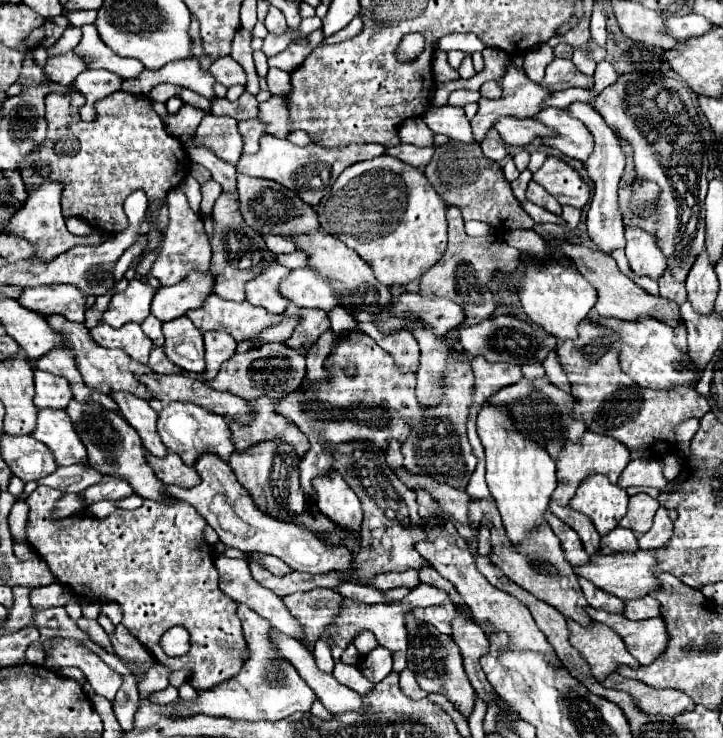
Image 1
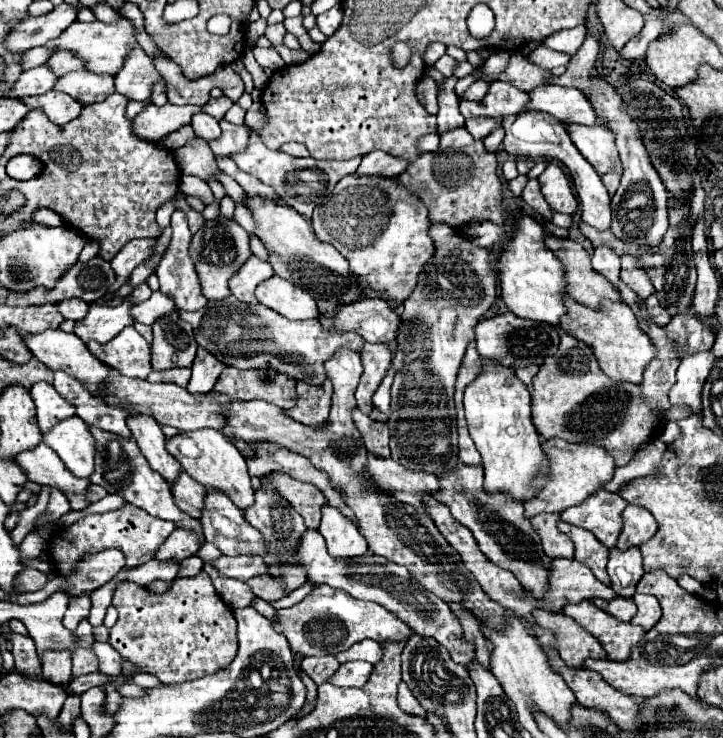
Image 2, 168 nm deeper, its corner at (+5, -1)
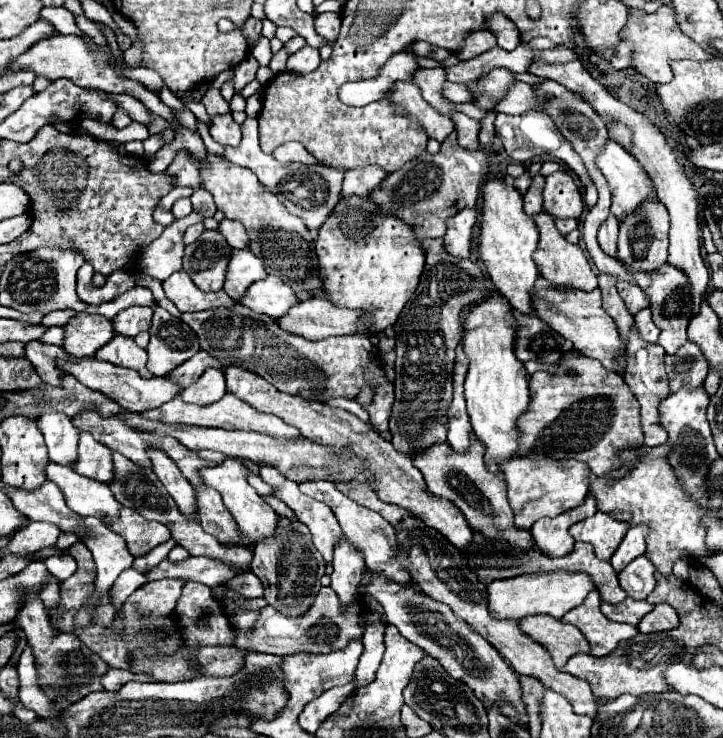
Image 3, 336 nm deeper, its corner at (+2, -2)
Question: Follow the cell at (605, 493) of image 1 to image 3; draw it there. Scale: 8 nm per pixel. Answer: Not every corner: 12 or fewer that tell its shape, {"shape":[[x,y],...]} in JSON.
{"shape":[[601,510],[569,528],[575,540],[613,556],[629,522]]}

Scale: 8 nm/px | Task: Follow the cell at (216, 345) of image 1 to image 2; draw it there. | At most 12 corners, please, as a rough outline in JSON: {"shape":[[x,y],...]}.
{"shape":[[198,349],[190,393],[210,393],[224,367],[212,353]]}

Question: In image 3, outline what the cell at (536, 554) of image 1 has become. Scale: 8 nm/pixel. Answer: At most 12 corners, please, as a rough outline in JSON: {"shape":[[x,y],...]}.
{"shape":[[477,438],[417,454],[429,492],[453,502],[473,532],[531,550],[513,524],[505,480]]}

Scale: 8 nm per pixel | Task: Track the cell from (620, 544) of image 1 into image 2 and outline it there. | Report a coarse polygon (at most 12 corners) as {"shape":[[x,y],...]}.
{"shape":[[610,549],[614,593],[630,599],[644,575],[640,549]]}

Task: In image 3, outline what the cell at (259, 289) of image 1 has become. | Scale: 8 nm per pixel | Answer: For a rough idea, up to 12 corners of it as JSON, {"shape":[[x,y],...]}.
{"shape":[[233,250],[223,290],[239,302],[267,278],[251,250]]}

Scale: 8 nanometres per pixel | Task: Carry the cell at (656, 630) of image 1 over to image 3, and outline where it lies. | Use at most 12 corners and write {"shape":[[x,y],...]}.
{"shape":[[599,592],[569,610],[561,622],[577,626],[593,648],[607,656],[639,630],[607,620]]}

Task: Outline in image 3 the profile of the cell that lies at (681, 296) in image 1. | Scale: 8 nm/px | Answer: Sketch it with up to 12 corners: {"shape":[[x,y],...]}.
{"shape":[[651,308],[635,314],[637,328],[645,340],[657,342],[659,328]]}

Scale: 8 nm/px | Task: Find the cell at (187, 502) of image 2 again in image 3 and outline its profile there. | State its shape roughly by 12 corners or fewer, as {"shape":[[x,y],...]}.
{"shape":[[193,486],[197,518],[205,532],[229,546],[237,524],[221,494]]}

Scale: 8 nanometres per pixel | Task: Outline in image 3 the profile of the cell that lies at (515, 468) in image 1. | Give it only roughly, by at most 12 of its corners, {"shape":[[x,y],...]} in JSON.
{"shape":[[495,294],[465,320],[467,412],[485,464],[519,454],[531,404]]}

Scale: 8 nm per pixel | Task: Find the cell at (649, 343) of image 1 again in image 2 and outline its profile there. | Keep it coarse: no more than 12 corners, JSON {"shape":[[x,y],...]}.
{"shape":[[566,297],[564,333],[614,381],[640,383],[656,355],[632,309]]}

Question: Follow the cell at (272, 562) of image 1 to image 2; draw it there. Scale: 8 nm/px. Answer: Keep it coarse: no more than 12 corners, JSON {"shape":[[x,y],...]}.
{"shape":[[220,555],[212,563],[224,577],[248,581],[268,573],[262,557]]}

